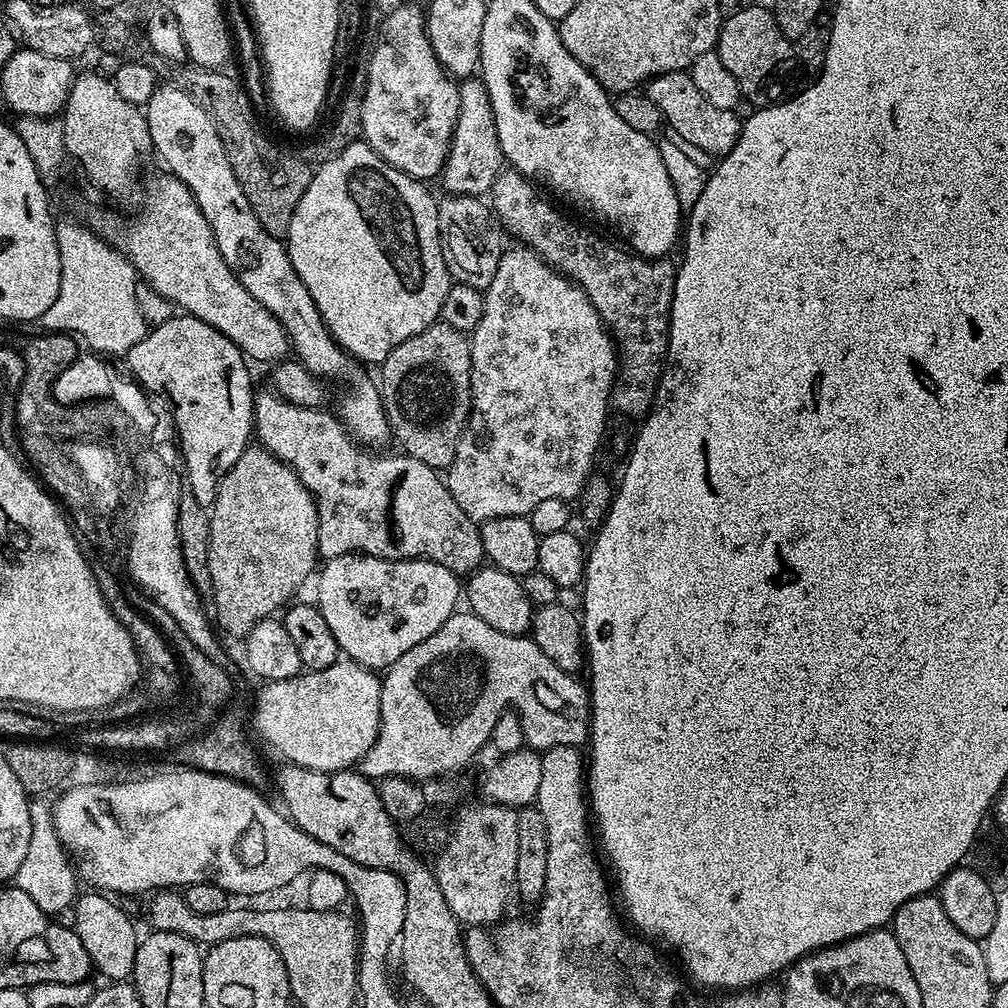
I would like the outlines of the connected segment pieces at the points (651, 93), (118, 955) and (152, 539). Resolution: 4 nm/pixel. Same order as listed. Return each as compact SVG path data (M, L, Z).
M687 71L667 72L656 76L648 81L646 95L656 101L671 131L677 132L699 149L706 150L713 158L722 158L730 150L734 150L740 137L741 117L736 117L737 113L733 110L718 110L718 106L710 106L710 102L702 98L698 86L694 86L692 77Z
M88 890L75 901L76 924L78 938L82 938L82 946L86 946L86 954L90 954L90 962L97 973L101 972L108 982L124 982L131 977L134 970L138 935L132 920L115 904L111 895L99 890Z
M158 482L145 492L148 493L144 496L144 504L136 508L139 520L133 540L131 573L136 573L137 580L141 580L141 583L155 592L158 604L182 626L183 633L194 642L194 645L198 646L214 665L220 666L224 672L231 673L232 656L224 649L225 641L218 635L209 613L208 616L204 613L204 608L200 605L201 593L192 585L184 565L180 549L180 531L178 526L172 528L172 512L178 514L178 505L172 508L172 492L168 492L168 483Z

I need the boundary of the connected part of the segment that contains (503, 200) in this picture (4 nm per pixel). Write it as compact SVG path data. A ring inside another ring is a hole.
M502 170L497 174L496 180L492 183L492 190L490 193L490 199L492 199L492 204L490 200L490 208L494 213L497 221L502 225L503 231L508 232L512 236L517 236L519 243L521 245L527 246L535 250L540 257L547 264L551 264L553 268L558 272L564 273L573 284L578 285L580 289L588 296L589 302L593 304L598 310L598 314L602 319L604 319L604 326L612 333L613 341L618 349L618 368L622 373L622 383L619 385L618 390L613 391L611 403L620 412L625 412L628 416L637 416L637 418L643 417L647 413L648 409L651 408L653 400L656 399L656 387L660 384L660 375L664 372L664 362L668 358L668 323L670 322L670 314L672 313L672 299L674 298L674 282L676 281L676 269L677 265L675 263L671 264L671 259L668 258L645 258L642 256L637 256L635 252L631 250L625 250L623 247L615 248L612 244L607 244L600 236L595 236L588 228L579 228L572 220L567 220L554 205L548 200L543 200L539 196L537 185L533 181L527 180L522 173L515 170Z

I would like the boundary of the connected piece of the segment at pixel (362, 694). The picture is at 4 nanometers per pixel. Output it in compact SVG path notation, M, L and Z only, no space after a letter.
M341 658L334 662L334 666L326 666L326 670L318 670L310 672L301 671L299 676L291 676L285 680L269 680L261 683L259 686L260 693L256 696L256 709L253 707L250 712L250 724L256 727L256 732L273 748L276 752L284 755L283 759L289 764L297 764L303 768L310 770L318 770L319 772L342 772L351 769L353 766L359 765L360 759L370 750L370 746L374 746L376 735L380 729L380 703L382 702L382 694L380 693L381 677L377 675L373 669L364 668L361 664L355 664L353 660Z

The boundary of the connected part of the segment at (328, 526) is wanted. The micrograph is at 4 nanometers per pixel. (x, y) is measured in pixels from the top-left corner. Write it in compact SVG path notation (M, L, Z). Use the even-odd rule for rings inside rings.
M275 390L267 391L257 391L254 396L255 439L268 451L273 452L282 463L292 467L298 474L302 486L306 486L306 490L310 490L310 494L316 499L316 509L318 510L318 553L324 560L333 560L351 552L363 552L365 556L377 556L383 560L433 560L438 562L438 566L446 566L446 570L450 570L455 576L461 578L467 577L485 563L486 557L477 521L470 519L462 510L462 506L458 506L458 502L454 502L454 494L450 494L447 483L442 479L441 473L437 469L426 466L426 462L418 462L418 458L407 454L375 456L372 453L375 451L365 450L359 443L354 442L353 437L348 435L348 429L340 423L333 413L331 416L330 413L324 412L323 407L303 408L297 404L291 404L289 400L285 400Z

